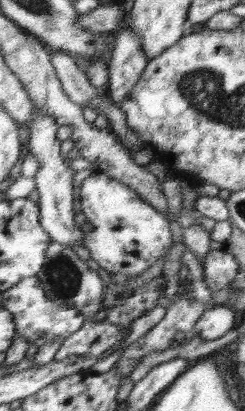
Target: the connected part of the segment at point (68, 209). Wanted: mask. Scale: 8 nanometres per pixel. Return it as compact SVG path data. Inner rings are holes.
M33 107L33 119L28 126L30 130L30 154L34 154L40 161L40 167L34 179L36 182L35 190L39 195L39 217L42 219L43 229L51 236L52 242L60 243L63 246L70 248L75 243L83 243L85 233L82 232L80 226L76 226L75 214L72 211L74 203L72 180L76 171L71 169L71 166L68 166L65 159L60 156L60 143L62 141L56 137L58 125L51 115L42 113Z

